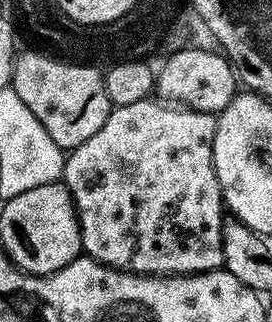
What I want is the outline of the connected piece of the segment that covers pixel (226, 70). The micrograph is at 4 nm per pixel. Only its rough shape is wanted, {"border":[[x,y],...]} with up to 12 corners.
{"border":[[186,48],[156,75],[163,100],[221,113],[239,94],[221,50]]}

